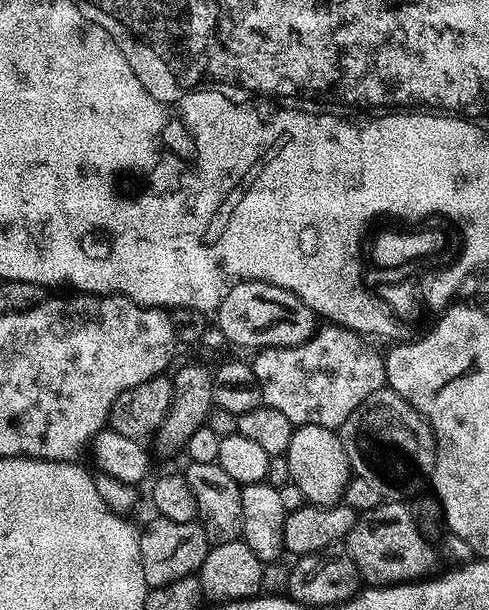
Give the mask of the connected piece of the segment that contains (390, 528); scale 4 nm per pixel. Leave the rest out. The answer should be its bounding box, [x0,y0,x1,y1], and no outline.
[346,501,438,587]

